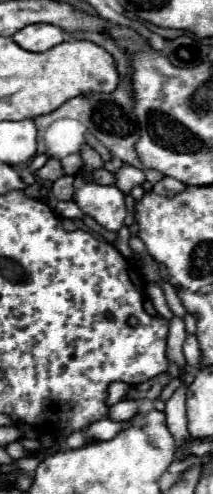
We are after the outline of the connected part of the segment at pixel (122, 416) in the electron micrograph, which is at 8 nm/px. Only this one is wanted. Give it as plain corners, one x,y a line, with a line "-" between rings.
121,400
111,406
109,418
119,420
119,422
131,420
135,414
139,414
139,406
141,406
141,400

